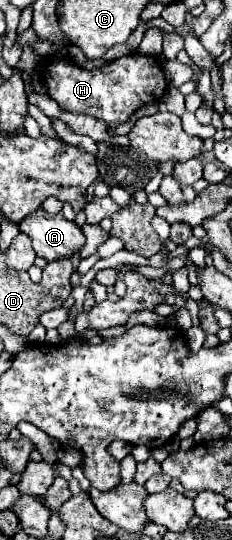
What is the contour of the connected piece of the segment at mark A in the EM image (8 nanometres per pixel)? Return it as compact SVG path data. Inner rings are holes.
M43 208L25 216L19 224L21 232L31 236L37 256L53 262L57 258L69 258L71 254L81 250L81 246L85 244L85 236L73 220L67 220L61 212L43 212L43 216L37 216L39 212L43 212Z

